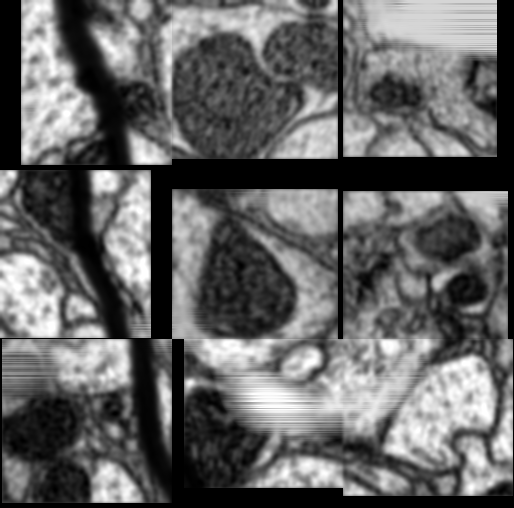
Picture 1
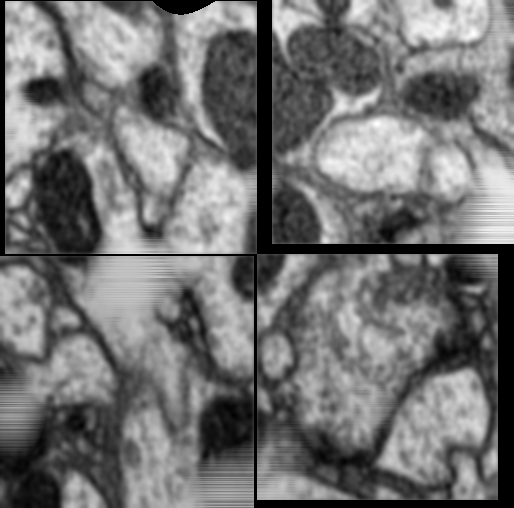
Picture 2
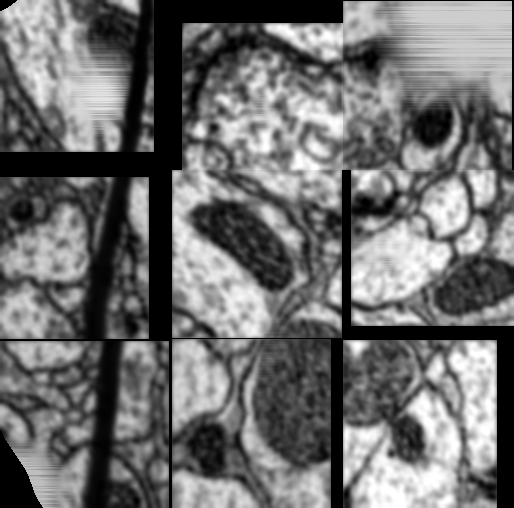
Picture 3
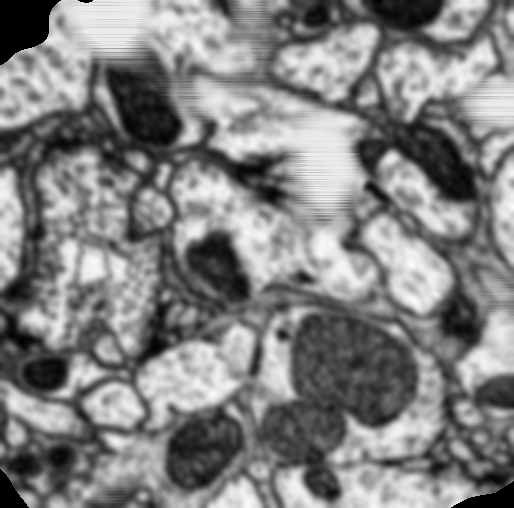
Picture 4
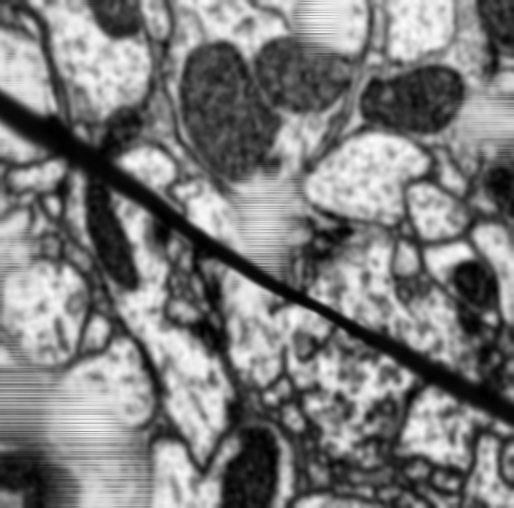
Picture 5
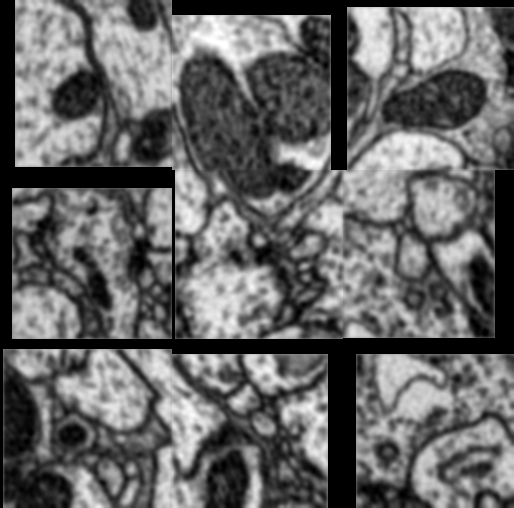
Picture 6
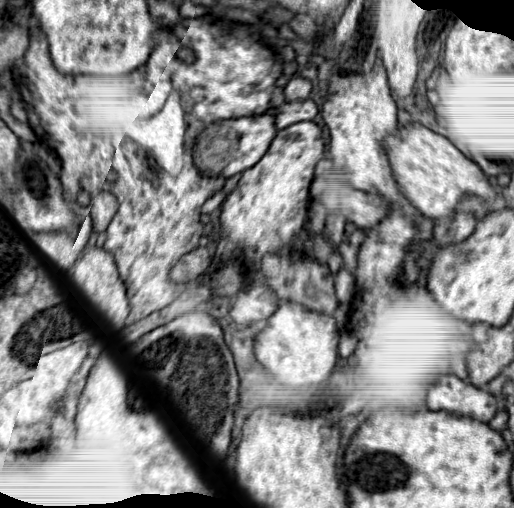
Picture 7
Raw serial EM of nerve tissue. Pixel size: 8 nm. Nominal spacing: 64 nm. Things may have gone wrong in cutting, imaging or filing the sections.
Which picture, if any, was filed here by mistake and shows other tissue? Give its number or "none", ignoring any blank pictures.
none

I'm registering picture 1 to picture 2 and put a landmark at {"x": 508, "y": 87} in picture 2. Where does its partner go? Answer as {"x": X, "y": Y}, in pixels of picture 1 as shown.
{"x": 465, "y": 89}

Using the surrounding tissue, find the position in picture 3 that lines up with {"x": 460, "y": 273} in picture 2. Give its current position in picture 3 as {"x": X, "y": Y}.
{"x": 422, "y": 123}

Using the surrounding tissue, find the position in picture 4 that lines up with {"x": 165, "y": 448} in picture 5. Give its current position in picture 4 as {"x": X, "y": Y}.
{"x": 229, "y": 56}

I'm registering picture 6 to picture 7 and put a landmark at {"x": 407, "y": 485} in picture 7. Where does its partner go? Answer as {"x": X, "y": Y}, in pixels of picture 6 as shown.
{"x": 56, "y": 93}

